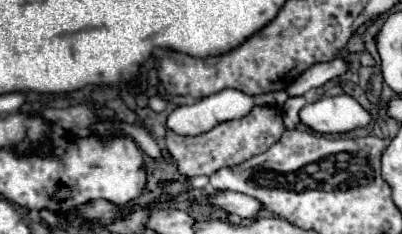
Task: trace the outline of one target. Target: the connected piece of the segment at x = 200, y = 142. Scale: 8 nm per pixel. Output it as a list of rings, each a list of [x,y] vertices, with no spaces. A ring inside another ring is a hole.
[[[254,107],[246,117],[226,121],[216,125],[214,129],[196,135],[196,137],[182,137],[176,133],[166,133],[166,147],[178,167],[178,173],[192,181],[196,175],[210,175],[218,171],[220,167],[232,167],[238,163],[244,163],[256,155],[262,155],[266,149],[270,149],[286,131],[286,125],[282,121],[282,111],[278,107]]]

